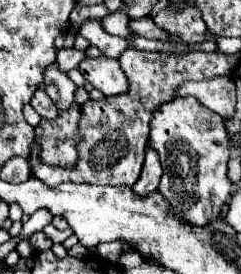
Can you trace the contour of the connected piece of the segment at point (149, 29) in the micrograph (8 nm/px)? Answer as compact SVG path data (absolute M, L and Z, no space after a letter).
M145 16L144 18L139 18L136 20L131 20L130 22L131 30L142 37L152 39L152 40L162 40L168 39L168 34L154 23L150 16Z

